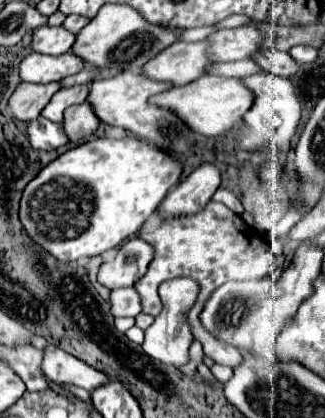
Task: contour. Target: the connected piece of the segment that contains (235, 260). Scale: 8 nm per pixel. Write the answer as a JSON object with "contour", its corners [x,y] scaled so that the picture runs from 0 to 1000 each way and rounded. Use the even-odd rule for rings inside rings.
{"contour":[[[643,481],[631,490],[631,500],[618,500],[612,510],[495,524],[495,533],[477,553],[440,553],[428,562],[477,596],[477,615],[471,615],[452,653],[415,677],[415,691],[434,701],[440,744],[458,754],[477,754],[495,744],[483,687],[502,672],[514,672],[526,663],[588,658],[594,667],[612,672],[612,687],[618,687],[600,730],[575,749],[594,806],[606,816],[618,816],[631,849],[649,854],[662,868],[729,878],[742,868],[735,835],[723,835],[723,825],[698,825],[692,816],[674,816],[668,806],[649,806],[649,797],[637,797],[637,787],[625,787],[625,773],[612,768],[612,749],[625,744],[637,711],[649,711],[649,701],[674,682],[686,682],[698,672],[809,667],[809,663],[834,658],[834,648],[846,644],[846,610],[834,600],[828,577],[809,562],[797,562],[785,548],[760,543],[760,533],[729,510],[698,500],[686,486],[662,486],[662,481]]]}

